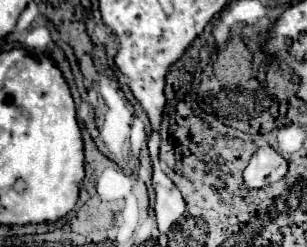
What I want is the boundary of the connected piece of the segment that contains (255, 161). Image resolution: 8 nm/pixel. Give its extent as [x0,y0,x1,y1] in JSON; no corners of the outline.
[244,145,288,189]

